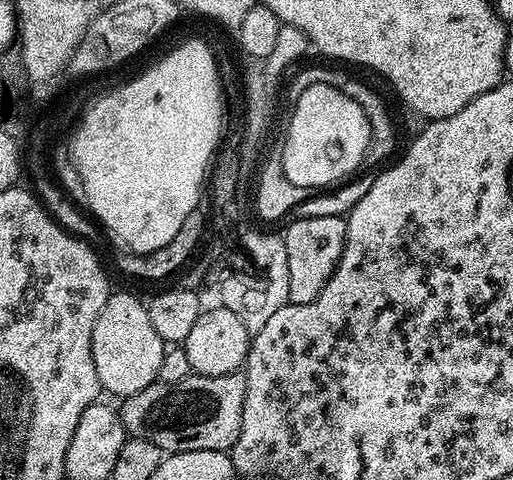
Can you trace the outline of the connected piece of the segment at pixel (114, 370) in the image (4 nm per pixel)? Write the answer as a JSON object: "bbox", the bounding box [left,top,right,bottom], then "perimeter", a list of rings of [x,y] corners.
{"bbox":[91,292,166,399],"perimeter":[[[110,292],[103,311],[99,311],[99,319],[95,319],[95,331],[91,335],[95,375],[99,375],[102,390],[124,399],[154,384],[166,348],[166,341],[151,323],[148,304],[133,293]]]}

